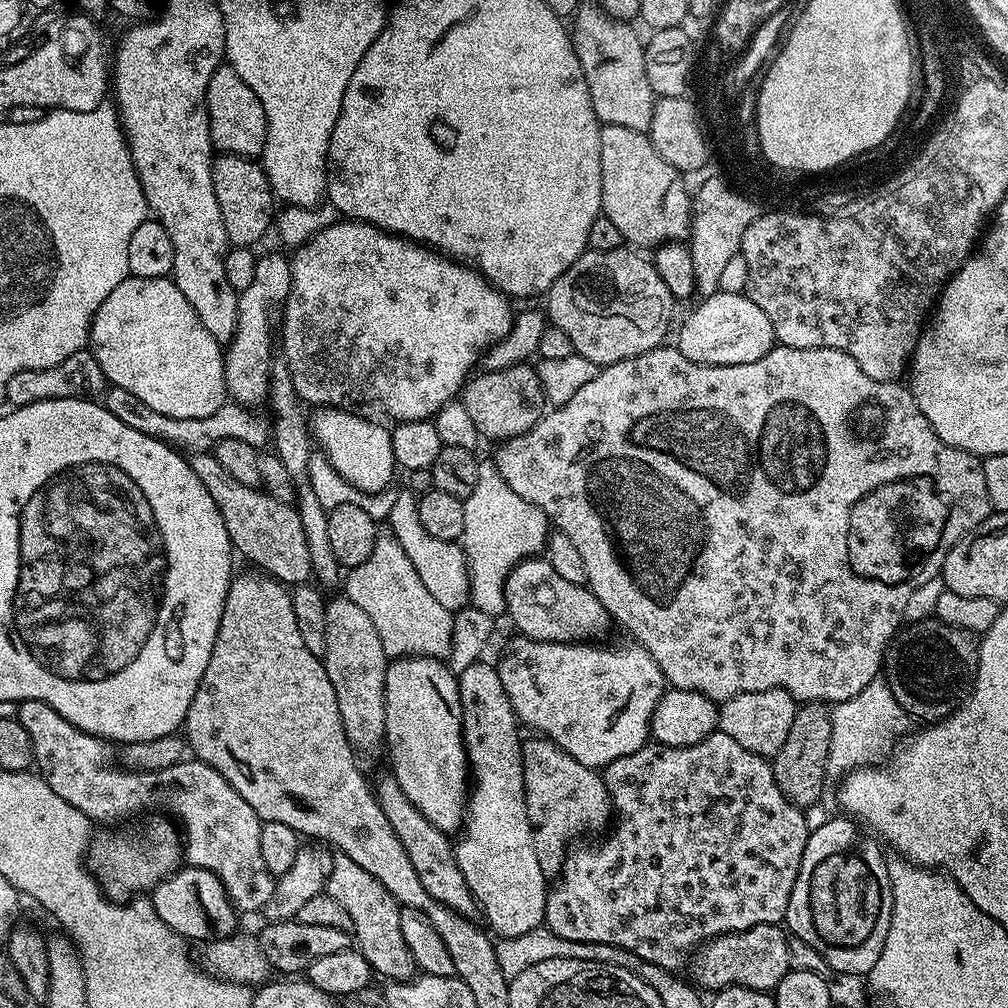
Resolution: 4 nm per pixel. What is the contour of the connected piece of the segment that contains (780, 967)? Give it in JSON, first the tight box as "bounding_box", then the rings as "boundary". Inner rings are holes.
{"bounding_box":[691,924,790,992],"boundary":[[[763,924],[745,932],[725,932],[723,936],[713,936],[703,941],[691,957],[695,983],[701,989],[711,990],[731,988],[733,984],[756,988],[759,992],[775,990],[778,982],[790,971],[788,941],[789,937],[780,924]]]}

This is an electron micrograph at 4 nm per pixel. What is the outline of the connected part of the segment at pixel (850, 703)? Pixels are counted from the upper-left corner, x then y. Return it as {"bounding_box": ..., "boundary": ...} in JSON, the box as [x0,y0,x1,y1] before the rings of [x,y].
{"bounding_box":[828,678,910,778],"boundary":[[[880,678],[872,680],[870,686],[854,694],[854,698],[835,705],[830,715],[832,737],[828,743],[828,770],[837,778],[858,768],[879,765],[893,751],[892,740],[898,739],[910,723],[908,713],[898,698],[894,698],[888,683]]]}

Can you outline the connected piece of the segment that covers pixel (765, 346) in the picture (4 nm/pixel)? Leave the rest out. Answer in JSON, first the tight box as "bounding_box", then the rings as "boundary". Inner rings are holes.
{"bounding_box":[678,292,777,364],"boundary":[[[716,292],[699,301],[701,304],[689,314],[680,328],[680,341],[678,347],[686,359],[695,364],[741,364],[754,362],[762,358],[777,343],[774,326],[766,313],[745,293],[730,294],[729,292]]]}

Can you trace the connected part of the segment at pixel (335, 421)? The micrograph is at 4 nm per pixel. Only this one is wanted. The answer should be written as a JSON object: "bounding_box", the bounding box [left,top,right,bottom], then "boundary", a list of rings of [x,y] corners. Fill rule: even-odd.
{"bounding_box":[310,406,398,492],"boundary":[[[320,406],[316,413],[310,416],[310,431],[312,439],[318,445],[319,451],[350,482],[359,492],[383,492],[389,487],[392,475],[398,472],[394,458],[392,433],[386,427],[367,420],[364,416],[355,416],[340,406]]]}

